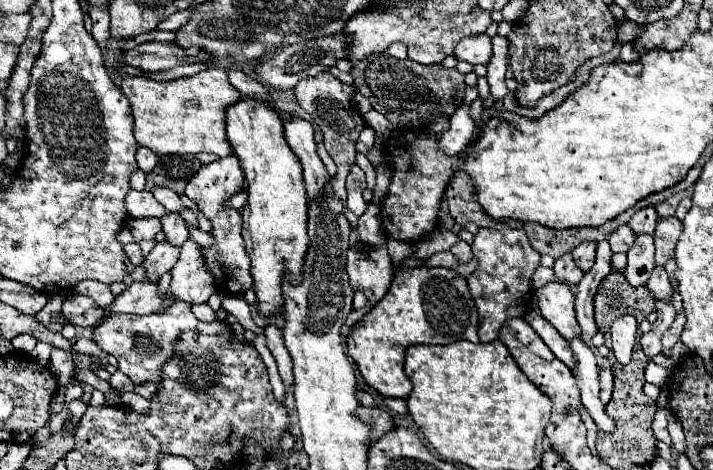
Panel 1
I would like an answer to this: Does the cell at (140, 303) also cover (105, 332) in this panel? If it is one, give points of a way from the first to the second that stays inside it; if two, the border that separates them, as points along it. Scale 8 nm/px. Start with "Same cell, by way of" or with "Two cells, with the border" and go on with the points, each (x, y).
Two cells, with the border (106, 313), (127, 313), (131, 316), (151, 315), (152, 313), (164, 312), (177, 300)

